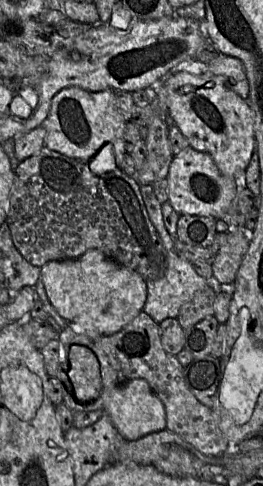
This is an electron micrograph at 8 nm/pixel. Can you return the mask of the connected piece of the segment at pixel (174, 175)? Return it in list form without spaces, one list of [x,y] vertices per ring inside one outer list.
[[[188,146],[174,155],[167,174],[168,201],[176,212],[221,219],[238,189],[237,180],[223,175],[206,152]]]

